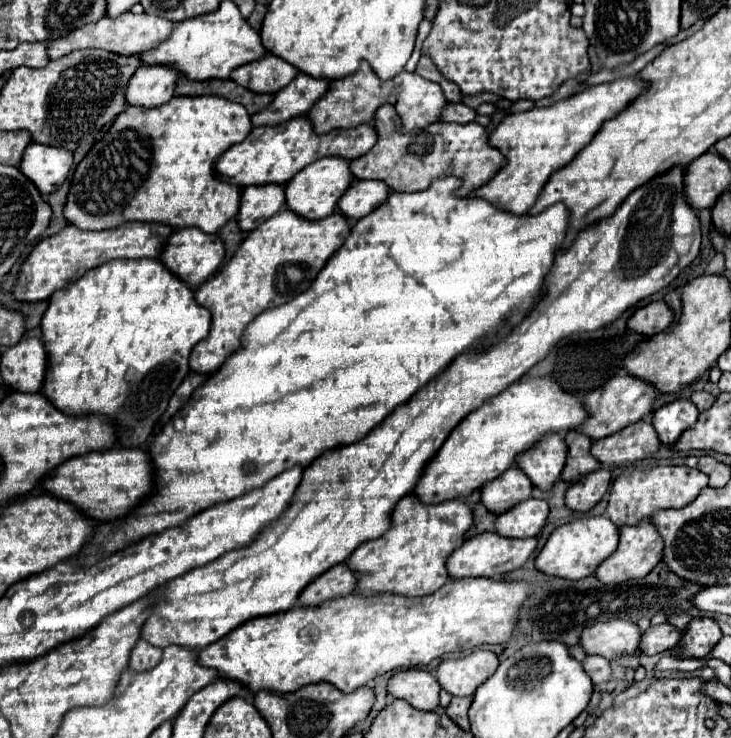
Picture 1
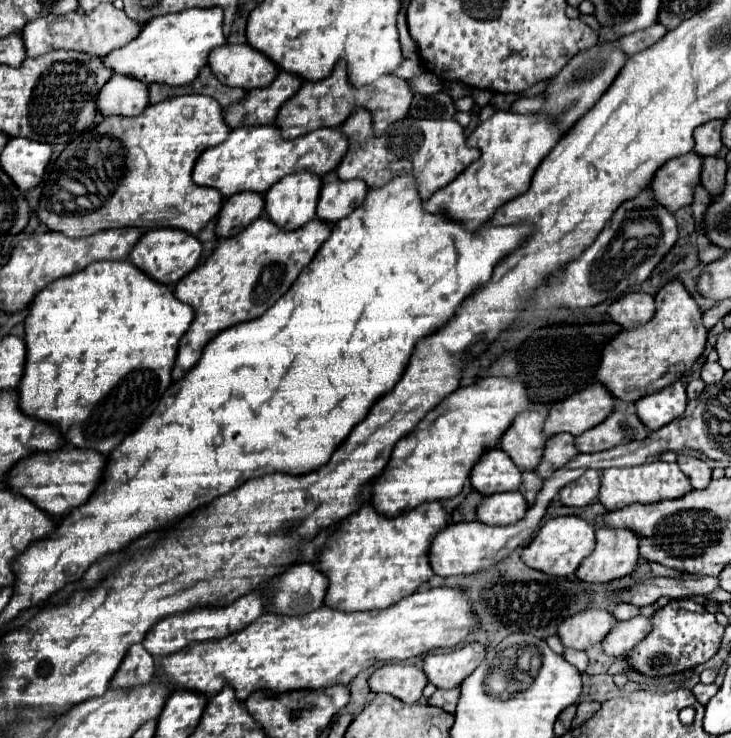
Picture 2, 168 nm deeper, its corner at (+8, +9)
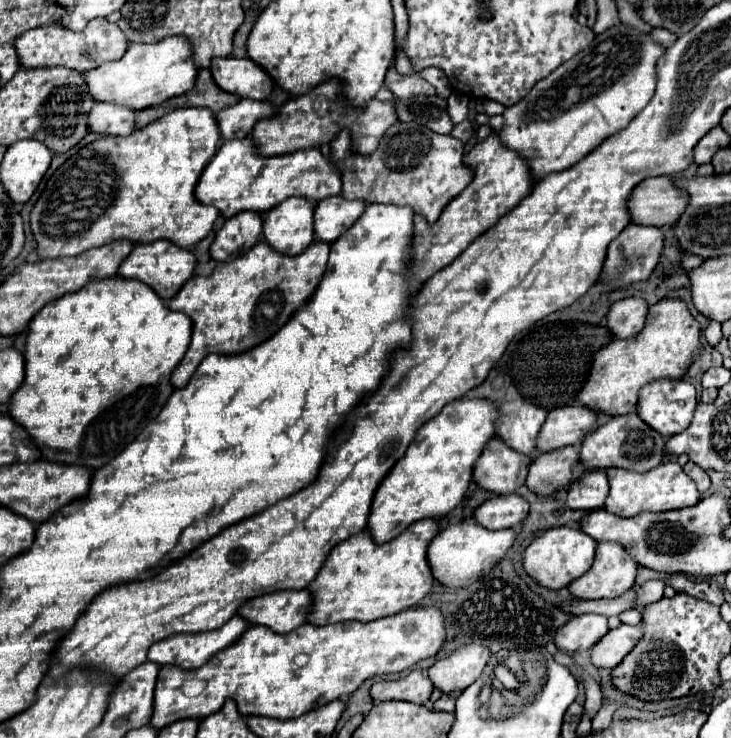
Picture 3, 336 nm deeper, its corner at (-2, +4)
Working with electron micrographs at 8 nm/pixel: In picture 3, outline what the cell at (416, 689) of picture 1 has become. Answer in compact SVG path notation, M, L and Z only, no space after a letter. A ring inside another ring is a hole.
M411 671L407 677L399 681L379 681L371 687L373 701L411 701L411 703L427 703L433 691L433 683L421 671Z

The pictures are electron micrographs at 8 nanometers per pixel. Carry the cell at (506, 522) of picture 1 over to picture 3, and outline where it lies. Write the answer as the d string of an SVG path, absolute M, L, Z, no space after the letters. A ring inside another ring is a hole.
M511 493L485 501L475 509L473 517L479 525L497 531L497 529L513 529L521 525L527 513L529 513L529 503L523 497Z

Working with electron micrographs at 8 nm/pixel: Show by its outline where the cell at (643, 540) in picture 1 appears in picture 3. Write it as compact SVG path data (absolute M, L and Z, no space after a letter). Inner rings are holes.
M597 543L591 569L569 583L577 599L613 599L629 591L635 583L637 563L619 543Z

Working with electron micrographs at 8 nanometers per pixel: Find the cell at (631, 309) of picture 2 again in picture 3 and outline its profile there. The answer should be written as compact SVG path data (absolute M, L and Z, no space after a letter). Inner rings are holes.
M641 297L621 299L613 303L607 313L607 329L615 339L635 337L645 325L647 311L649 311L649 305Z

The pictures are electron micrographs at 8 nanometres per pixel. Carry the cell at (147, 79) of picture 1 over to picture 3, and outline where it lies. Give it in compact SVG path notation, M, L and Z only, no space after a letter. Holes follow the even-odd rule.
M97 103L91 109L87 129L101 135L131 135L135 131L135 111L123 105Z

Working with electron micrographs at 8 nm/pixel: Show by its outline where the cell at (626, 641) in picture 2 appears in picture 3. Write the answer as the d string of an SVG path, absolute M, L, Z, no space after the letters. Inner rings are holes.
M619 625L617 629L607 631L601 643L595 643L595 649L591 649L591 663L595 667L613 669L637 645L641 637L643 637L641 627L631 625Z

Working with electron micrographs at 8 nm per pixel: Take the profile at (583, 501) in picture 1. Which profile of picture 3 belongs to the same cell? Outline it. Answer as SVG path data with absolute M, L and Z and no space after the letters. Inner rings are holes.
M589 471L583 479L577 479L567 489L567 505L571 509L595 511L601 509L609 495L609 481L603 471Z

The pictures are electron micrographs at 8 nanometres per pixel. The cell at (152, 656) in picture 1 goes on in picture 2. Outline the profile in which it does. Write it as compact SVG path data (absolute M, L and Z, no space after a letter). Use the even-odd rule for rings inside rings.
M133 644L125 654L119 670L111 680L111 688L131 688L149 682L155 676L155 660L143 648L143 644Z

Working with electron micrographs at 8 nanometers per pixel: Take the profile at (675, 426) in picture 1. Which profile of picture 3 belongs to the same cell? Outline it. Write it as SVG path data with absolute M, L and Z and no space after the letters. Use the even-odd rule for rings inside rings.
M661 379L661 381L653 381L641 387L639 401L637 401L637 415L663 437L671 437L689 427L695 405L697 405L695 387L691 383L687 383L685 379Z

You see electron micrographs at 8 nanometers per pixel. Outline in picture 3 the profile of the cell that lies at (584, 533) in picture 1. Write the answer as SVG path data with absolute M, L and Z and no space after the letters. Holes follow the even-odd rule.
M569 527L547 529L539 537L535 537L529 543L529 547L525 549L523 569L541 587L561 589L561 587L567 587L573 579L577 579L589 571L593 557L595 557L595 547L597 547L597 541L593 541L589 535L581 533L579 529L569 529Z

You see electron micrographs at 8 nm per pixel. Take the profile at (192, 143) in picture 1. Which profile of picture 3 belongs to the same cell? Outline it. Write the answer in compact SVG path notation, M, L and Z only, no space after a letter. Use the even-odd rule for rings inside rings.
M191 107L175 109L127 137L101 137L85 145L49 177L41 197L31 209L31 233L37 241L39 259L75 257L87 249L119 239L127 239L131 243L153 243L167 239L183 249L195 245L207 237L219 217L215 207L199 203L193 195L201 171L217 151L219 139L221 135L213 113L209 109Z

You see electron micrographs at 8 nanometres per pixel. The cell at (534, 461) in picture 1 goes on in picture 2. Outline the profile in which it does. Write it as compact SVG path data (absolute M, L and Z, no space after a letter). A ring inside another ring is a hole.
M539 410L521 412L521 416L513 420L513 426L499 442L501 450L505 450L521 470L535 470L535 466L541 462L547 442L543 424L545 416Z

